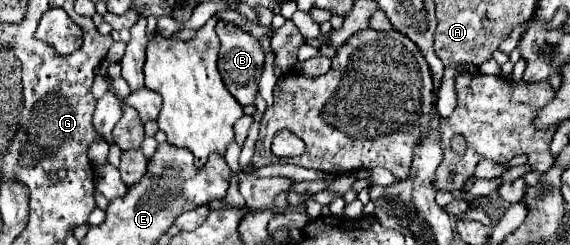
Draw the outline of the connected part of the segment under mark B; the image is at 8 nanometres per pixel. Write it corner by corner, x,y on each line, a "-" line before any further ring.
219,20
216,25
216,33
221,40
221,54
219,54
219,72
223,76
225,88
235,96
235,100
241,106
253,106
257,94
259,94
259,80
265,66
265,50
257,38
253,38
249,32
241,30
239,26
231,22

